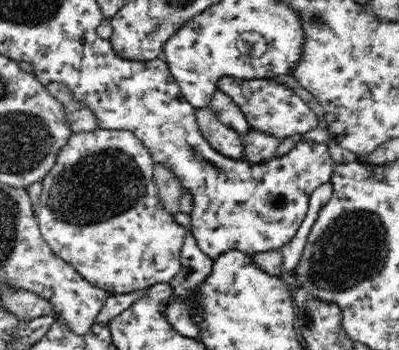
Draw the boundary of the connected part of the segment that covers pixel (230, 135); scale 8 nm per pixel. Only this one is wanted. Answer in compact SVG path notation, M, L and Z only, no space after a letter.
M210 106L197 108L195 115L201 133L213 149L229 158L243 159L244 147L239 132L221 123Z

